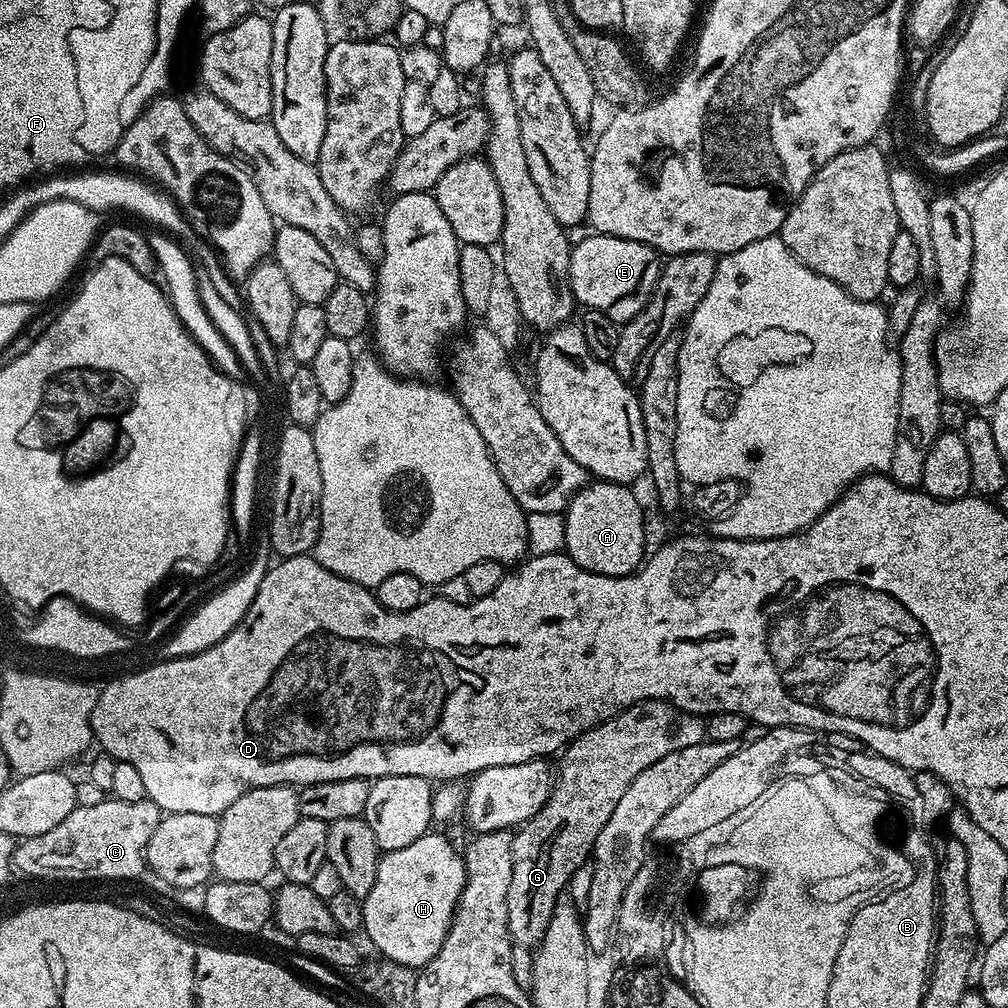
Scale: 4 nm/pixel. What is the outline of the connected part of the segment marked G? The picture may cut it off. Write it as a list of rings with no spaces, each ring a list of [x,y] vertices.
[[[643,700],[619,712],[614,718],[586,730],[567,744],[559,757],[560,769],[555,769],[548,801],[530,819],[519,825],[512,837],[512,869],[510,890],[506,894],[506,910],[508,933],[517,945],[531,949],[540,943],[546,934],[546,926],[550,926],[554,906],[565,895],[574,870],[578,870],[578,866],[589,859],[596,835],[602,826],[606,826],[610,814],[614,814],[614,806],[618,798],[626,794],[626,786],[630,786],[630,782],[634,782],[634,778],[638,778],[646,766],[654,766],[658,758],[666,758],[666,754],[674,754],[674,750],[694,746],[704,739],[706,724],[696,713],[684,712],[666,700]]]

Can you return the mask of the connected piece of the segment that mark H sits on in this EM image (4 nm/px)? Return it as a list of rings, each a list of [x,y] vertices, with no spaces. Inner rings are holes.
[[[429,830],[418,842],[402,846],[402,850],[383,853],[378,874],[374,874],[374,886],[370,886],[370,894],[362,902],[363,935],[368,935],[369,942],[383,959],[402,962],[402,966],[417,970],[423,968],[442,950],[442,942],[446,942],[456,900],[467,877],[461,849],[456,849],[436,830]]]

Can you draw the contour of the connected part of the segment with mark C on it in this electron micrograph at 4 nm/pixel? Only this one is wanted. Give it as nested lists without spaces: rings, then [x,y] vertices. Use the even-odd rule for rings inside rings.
[[[106,798],[98,806],[77,806],[54,830],[23,837],[12,855],[13,869],[33,881],[42,879],[47,872],[52,876],[68,872],[72,880],[132,880],[146,872],[146,846],[161,815],[150,799],[118,802]]]

